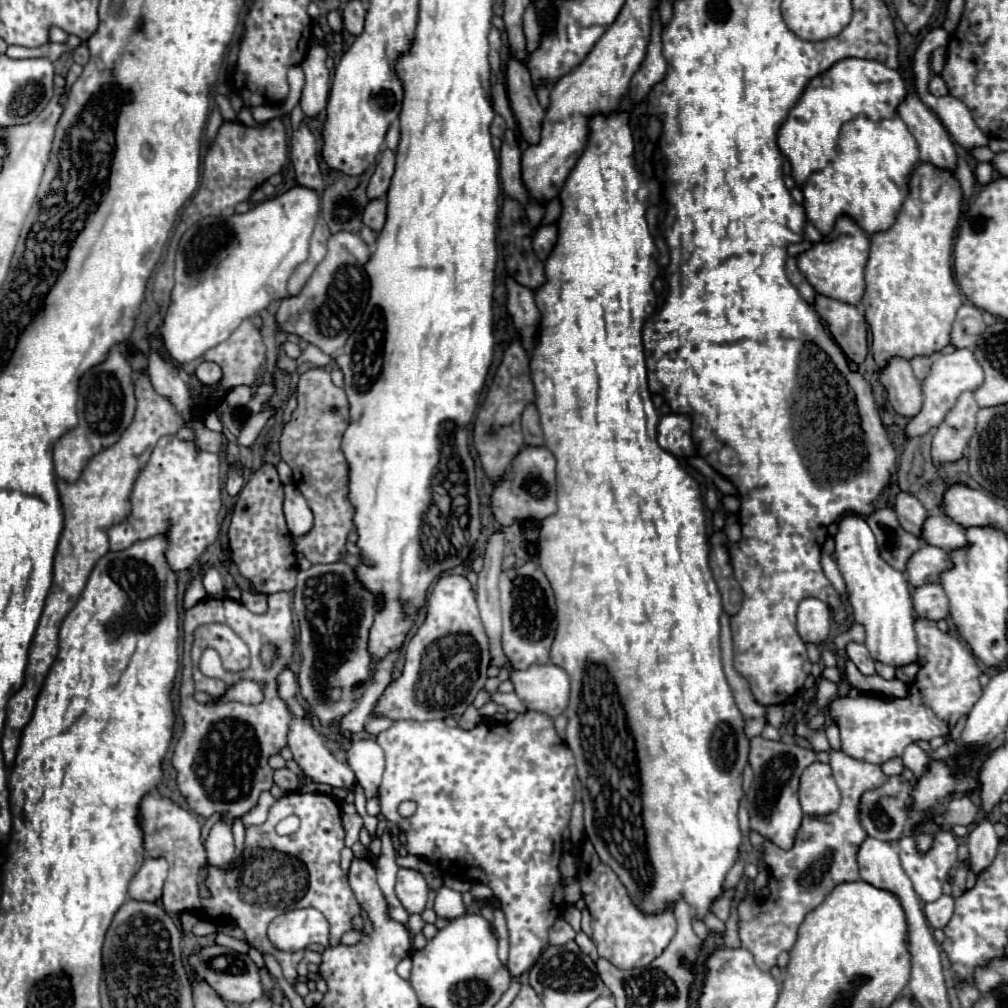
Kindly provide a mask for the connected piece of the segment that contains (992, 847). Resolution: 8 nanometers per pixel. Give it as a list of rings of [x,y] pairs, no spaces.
[[[982,819],[968,835],[968,851],[970,851],[970,867],[974,875],[980,875],[990,867],[996,857],[1000,839],[996,837],[994,825],[988,819]]]

